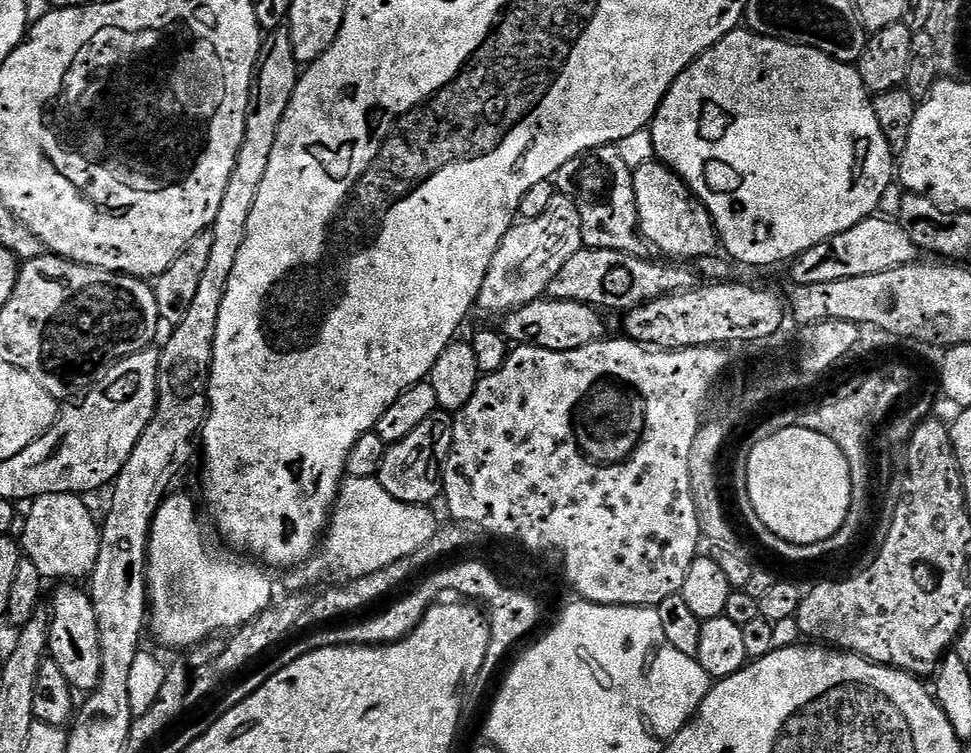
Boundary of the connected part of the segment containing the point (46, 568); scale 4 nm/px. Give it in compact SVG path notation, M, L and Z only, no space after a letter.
M42 494L27 505L22 552L27 563L33 564L45 581L54 579L59 572L91 574L94 570L100 545L100 524L84 502L84 496L74 494Z

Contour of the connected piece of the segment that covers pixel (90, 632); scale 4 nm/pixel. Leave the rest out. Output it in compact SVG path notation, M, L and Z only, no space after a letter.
M64 588L60 593L57 594L56 597L52 600L52 616L49 615L47 617L48 622L48 651L47 655L52 656L52 664L51 667L55 669L55 671L60 672L62 678L68 683L77 693L87 694L92 691L93 688L96 687L97 678L100 676L100 647L98 646L98 634L96 633L96 621L92 618L92 610L89 604L89 601L86 599L85 593L83 591L80 592L76 588Z

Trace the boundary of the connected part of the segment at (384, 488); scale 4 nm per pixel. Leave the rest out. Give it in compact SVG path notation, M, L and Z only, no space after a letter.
M439 418L422 422L411 434L406 434L402 442L385 447L380 468L374 477L375 483L380 485L380 491L399 504L431 505L431 500L441 495L440 466L445 448L446 424Z

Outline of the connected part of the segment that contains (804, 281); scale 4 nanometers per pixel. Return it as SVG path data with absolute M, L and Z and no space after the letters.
M869 218L858 222L854 226L850 226L850 230L846 230L796 257L790 264L793 280L791 283L798 288L818 286L818 282L842 282L846 278L862 278L866 274L882 274L886 270L894 270L913 263L917 259L918 249L912 245L910 238L904 233L904 229L900 227L899 223L895 219L876 219Z

